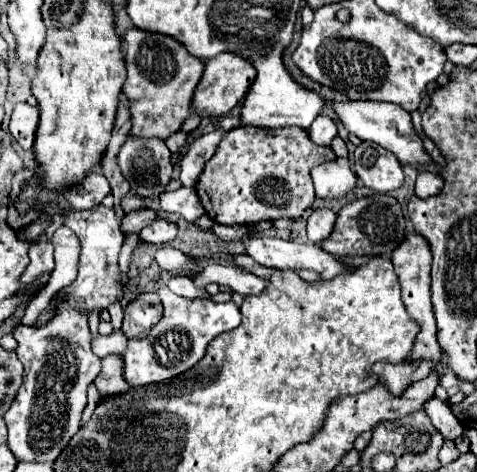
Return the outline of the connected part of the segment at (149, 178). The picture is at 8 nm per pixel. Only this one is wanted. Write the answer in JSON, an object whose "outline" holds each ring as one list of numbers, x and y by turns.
{"outline":[[130,136,118,152,122,176,138,196,160,196,172,178,172,152,162,138]]}

